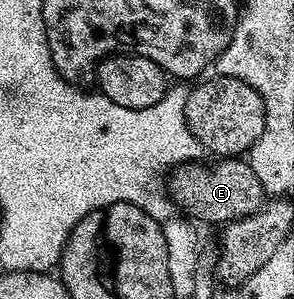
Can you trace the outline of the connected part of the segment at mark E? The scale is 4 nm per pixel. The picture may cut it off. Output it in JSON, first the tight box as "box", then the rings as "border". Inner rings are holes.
{"box":[168,157,267,225],"border":[[[222,157],[211,167],[205,167],[202,161],[191,161],[174,168],[168,179],[168,195],[191,215],[186,214],[191,220],[203,219],[217,225],[256,213],[267,198],[266,190],[260,185],[260,177],[256,177],[249,162],[242,157]]]}

